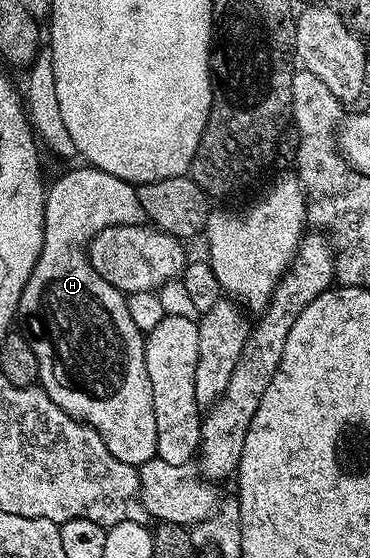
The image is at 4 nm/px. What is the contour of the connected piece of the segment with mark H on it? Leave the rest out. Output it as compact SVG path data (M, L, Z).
M82 165L76 171L67 171L60 177L59 183L50 184L49 190L46 192L43 201L43 244L41 245L41 253L37 257L37 265L33 265L33 273L29 273L29 281L25 285L25 289L19 298L18 318L23 319L21 324L22 330L28 339L31 340L31 348L33 353L37 353L37 365L39 366L39 383L47 396L65 412L66 415L72 415L75 419L80 419L83 423L87 423L91 428L99 433L101 441L105 441L105 445L109 449L109 453L113 453L113 457L118 459L127 459L131 457L134 451L147 451L143 453L154 453L157 449L157 421L153 417L153 389L149 383L149 373L145 369L145 342L144 332L137 329L137 325L133 325L133 317L129 317L129 309L127 308L127 295L122 291L118 291L113 285L109 285L109 281L105 281L105 277L101 277L97 273L97 269L93 269L91 264L90 246L91 240L97 237L97 233L104 231L106 227L117 227L120 223L134 223L136 225L144 222L145 216L139 200L139 193L136 184L126 183L123 179L116 179L113 173L105 173L101 169L90 165Z

